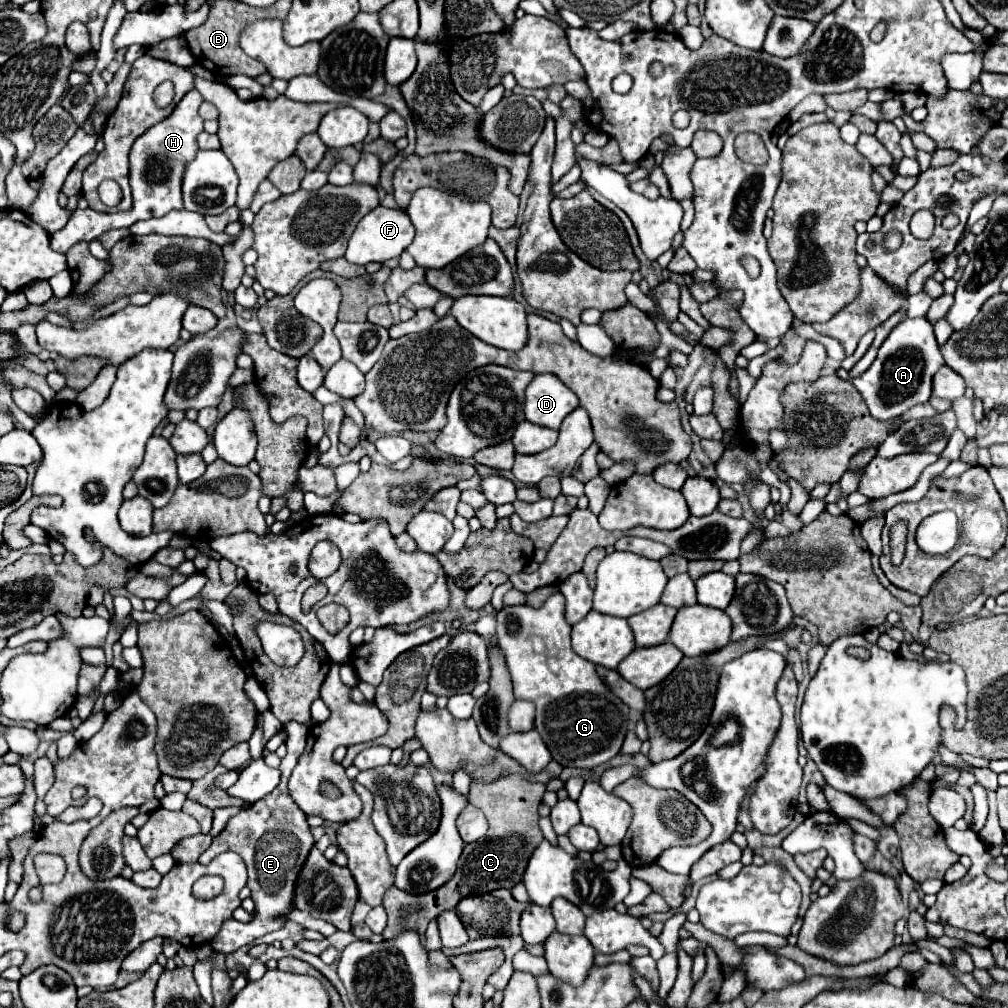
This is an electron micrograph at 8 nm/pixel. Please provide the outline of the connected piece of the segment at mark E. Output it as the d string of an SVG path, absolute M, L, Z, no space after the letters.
M295 721L285 723L283 729L287 731L287 739L285 739L287 753L278 767L281 772L279 785L265 799L259 799L249 809L241 809L235 817L231 817L227 827L217 837L213 837L211 847L199 857L199 863L207 865L221 851L237 851L247 866L247 886L251 889L251 895L263 895L263 911L259 909L257 917L253 919L253 933L235 933L235 937L229 937L229 933L217 933L215 939L211 941L211 947L225 955L237 951L243 945L251 945L251 941L255 941L257 937L271 933L275 929L281 929L285 925L283 915L293 909L291 901L293 901L295 879L301 869L299 865L307 859L309 849L315 843L309 833L307 815L297 807L297 803L287 791L287 781L297 763L297 757L305 749L309 729L303 727L303 723L295 723Z

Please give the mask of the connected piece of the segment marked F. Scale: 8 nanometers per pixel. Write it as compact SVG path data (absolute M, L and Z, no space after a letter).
M379 205L357 223L357 227L355 227L355 231L353 231L351 239L349 239L345 259L349 259L355 265L367 265L371 261L385 263L387 259L399 257L403 253L403 249L413 241L413 235L415 235L415 229L413 229L411 219L409 219L409 215L405 211L387 209L387 207Z

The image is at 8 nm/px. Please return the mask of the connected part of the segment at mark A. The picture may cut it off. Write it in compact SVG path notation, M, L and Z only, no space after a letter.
M905 319L883 341L873 365L851 383L863 395L869 413L879 421L887 421L919 403L927 403L931 397L931 379L943 365L945 361L939 353L933 325L927 319Z

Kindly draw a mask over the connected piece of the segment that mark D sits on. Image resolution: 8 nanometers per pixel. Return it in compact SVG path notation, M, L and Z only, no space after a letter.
M535 375L525 393L525 419L549 429L559 429L561 421L579 407L579 399L557 375Z

